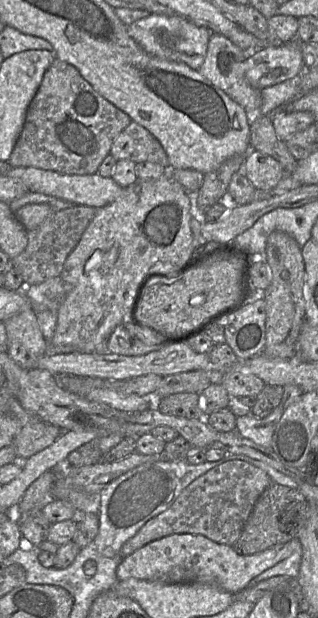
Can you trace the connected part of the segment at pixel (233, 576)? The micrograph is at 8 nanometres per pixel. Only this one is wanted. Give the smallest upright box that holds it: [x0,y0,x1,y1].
[117,534,299,595]

